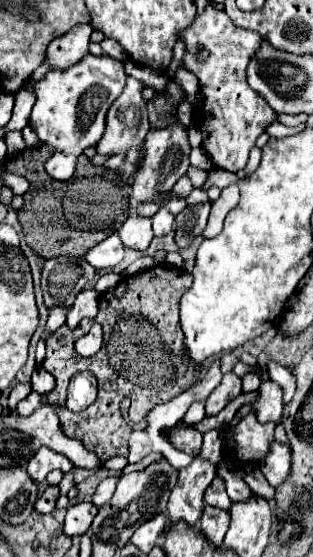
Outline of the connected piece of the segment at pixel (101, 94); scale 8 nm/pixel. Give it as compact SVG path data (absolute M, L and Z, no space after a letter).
M89 53L67 71L49 71L41 81L27 81L27 85L33 87L37 95L33 113L29 117L29 127L39 135L43 143L53 147L51 157L45 161L45 171L53 179L71 179L79 155L87 147L97 145L105 131L105 113L121 95L125 79L127 75L121 61L107 55L95 57Z

